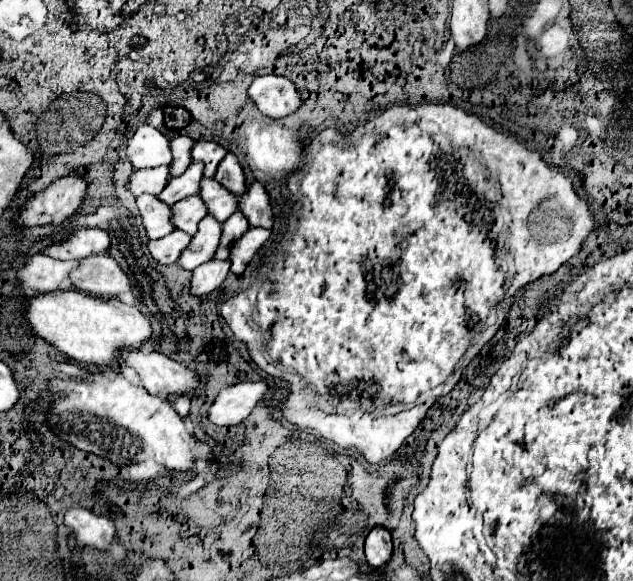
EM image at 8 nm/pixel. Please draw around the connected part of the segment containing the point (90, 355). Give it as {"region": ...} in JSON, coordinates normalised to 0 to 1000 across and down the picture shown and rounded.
{"region":[[[122,497],[93,504],[52,504],[43,515],[39,549],[58,580],[81,590],[90,604],[125,625],[172,628],[197,597],[220,597],[239,580],[235,552],[216,528],[197,525],[182,511],[147,511]]]}

